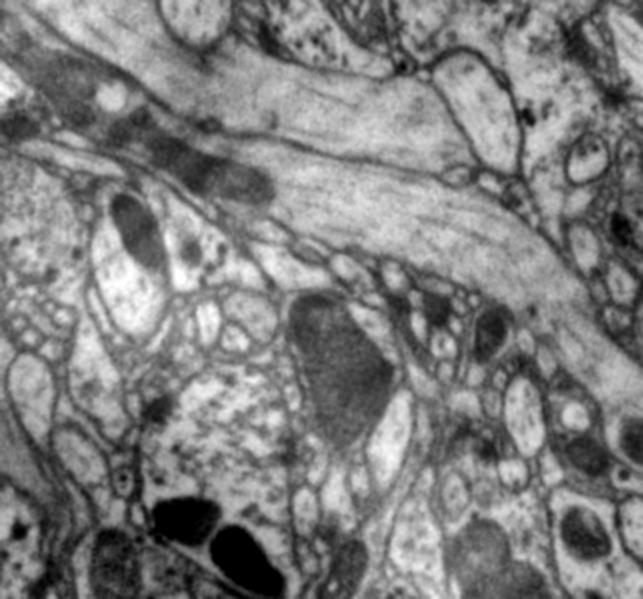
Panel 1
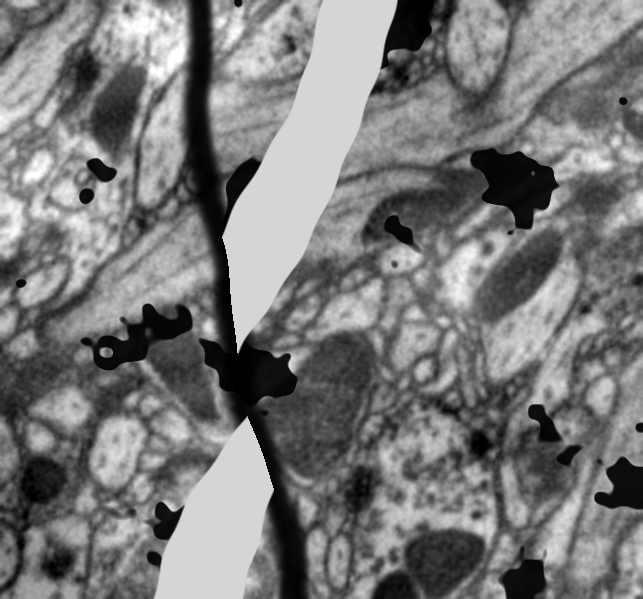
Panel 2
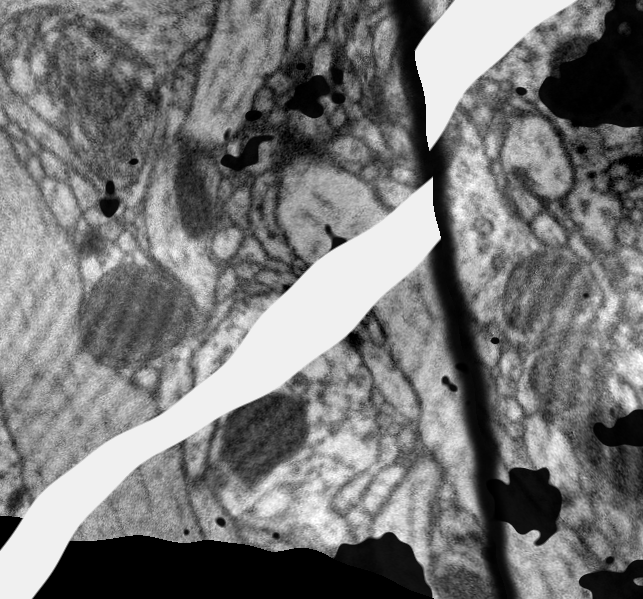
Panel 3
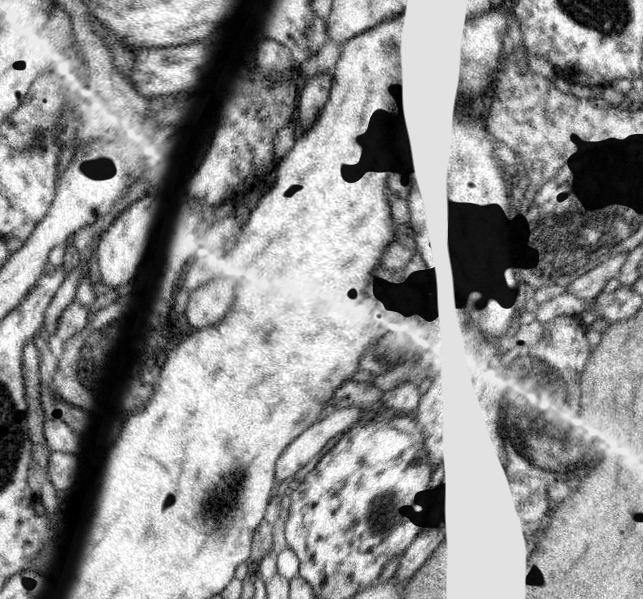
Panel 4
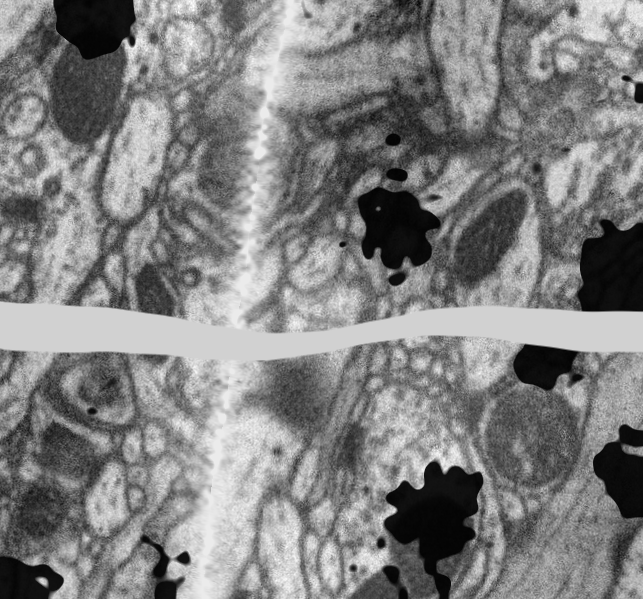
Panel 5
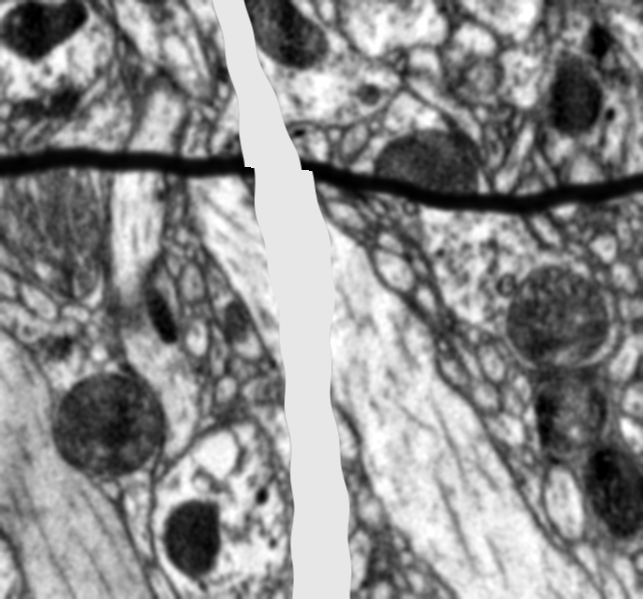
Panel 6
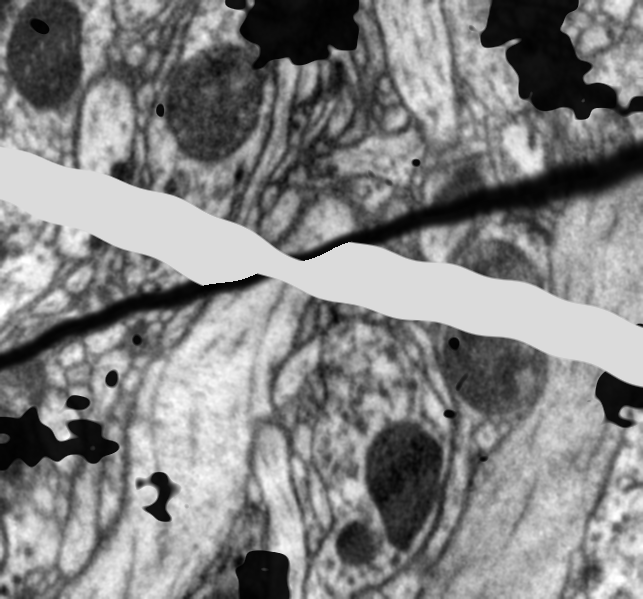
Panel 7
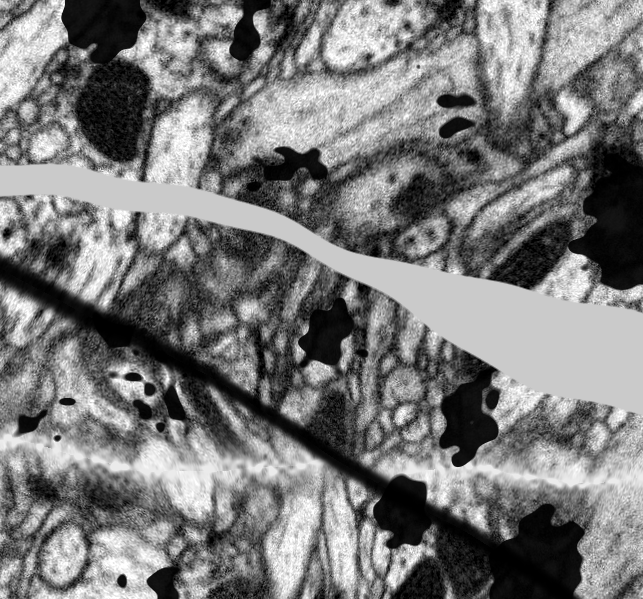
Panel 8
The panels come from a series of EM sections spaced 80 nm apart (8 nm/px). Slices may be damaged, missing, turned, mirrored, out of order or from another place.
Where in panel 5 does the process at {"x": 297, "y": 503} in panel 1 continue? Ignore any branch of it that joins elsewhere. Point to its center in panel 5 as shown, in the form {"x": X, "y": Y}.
{"x": 331, "y": 562}

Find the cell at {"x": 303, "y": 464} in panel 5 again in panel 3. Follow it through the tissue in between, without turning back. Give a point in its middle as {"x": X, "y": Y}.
{"x": 399, "y": 394}

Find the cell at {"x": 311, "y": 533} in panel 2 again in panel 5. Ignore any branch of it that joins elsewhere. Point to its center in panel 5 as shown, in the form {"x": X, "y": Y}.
{"x": 312, "y": 543}

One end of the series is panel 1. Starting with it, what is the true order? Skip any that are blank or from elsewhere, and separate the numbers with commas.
1, 2, 8, 5, 7, 3, 6, 4

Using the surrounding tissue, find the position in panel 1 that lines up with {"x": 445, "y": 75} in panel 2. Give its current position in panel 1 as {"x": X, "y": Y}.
{"x": 232, "y": 48}

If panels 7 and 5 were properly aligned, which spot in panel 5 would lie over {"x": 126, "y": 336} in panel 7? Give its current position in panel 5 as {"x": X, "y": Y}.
{"x": 179, "y": 427}

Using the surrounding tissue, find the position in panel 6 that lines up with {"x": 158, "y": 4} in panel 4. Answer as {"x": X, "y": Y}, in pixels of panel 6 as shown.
{"x": 522, "y": 8}

